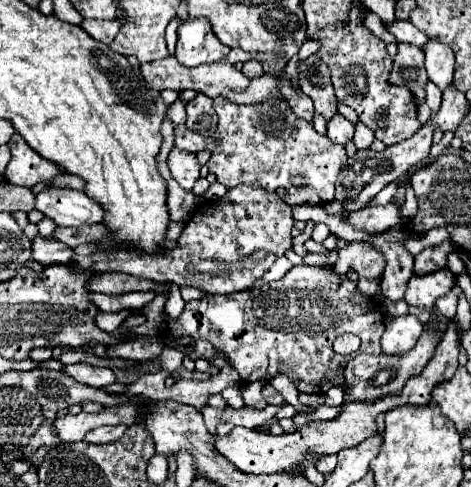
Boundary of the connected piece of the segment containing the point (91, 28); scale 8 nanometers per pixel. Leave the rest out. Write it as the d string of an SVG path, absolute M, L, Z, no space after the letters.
M84 18L80 28L94 40L98 40L102 44L110 44L120 30L120 22L118 20L88 20L88 18Z

